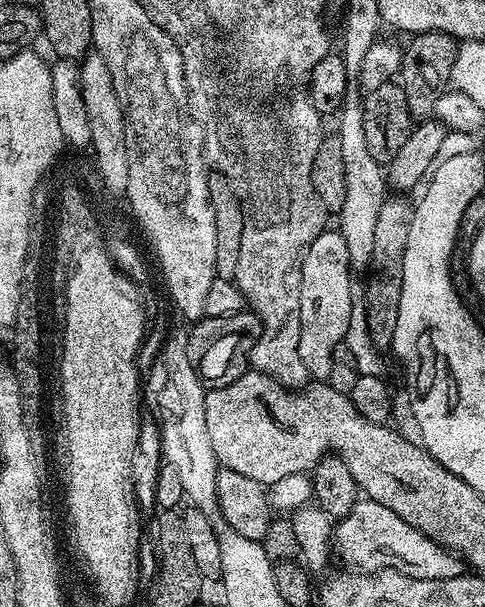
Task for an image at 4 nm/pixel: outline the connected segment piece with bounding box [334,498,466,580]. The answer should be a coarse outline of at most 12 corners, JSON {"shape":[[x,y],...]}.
{"shape":[[357,499],[334,540],[358,567],[416,579],[466,564],[382,502]]}

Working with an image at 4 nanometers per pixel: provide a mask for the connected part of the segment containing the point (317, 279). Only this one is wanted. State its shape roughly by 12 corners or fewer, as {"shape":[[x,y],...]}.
{"shape":[[339,230],[304,253],[298,358],[332,375],[354,303]]}

